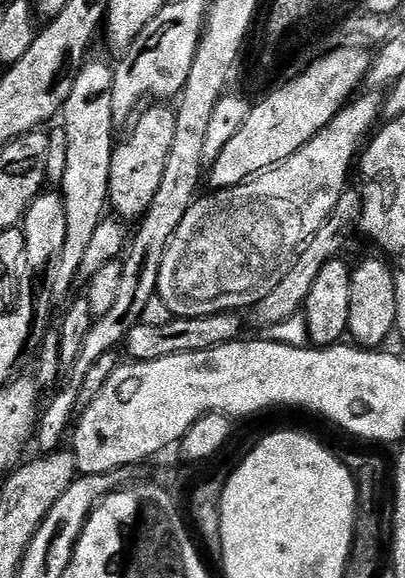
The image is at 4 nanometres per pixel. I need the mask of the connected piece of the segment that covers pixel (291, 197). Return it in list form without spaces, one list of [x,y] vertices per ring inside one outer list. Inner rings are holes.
[[[367,92],[364,98],[356,97],[340,110],[339,115],[325,129],[317,132],[317,136],[313,136],[313,140],[309,140],[309,144],[305,144],[297,152],[293,152],[293,156],[289,156],[289,160],[285,160],[280,166],[266,170],[264,174],[258,174],[255,178],[248,178],[239,186],[228,190],[216,190],[210,195],[212,198],[203,196],[194,202],[189,208],[189,212],[185,212],[185,220],[181,220],[181,228],[177,228],[177,232],[165,252],[165,261],[161,263],[161,280],[157,297],[165,300],[165,304],[169,304],[169,312],[173,312],[177,318],[204,318],[210,314],[243,312],[243,309],[246,311],[248,308],[255,307],[261,300],[265,300],[265,296],[269,296],[269,292],[273,292],[273,288],[277,288],[277,284],[281,284],[281,280],[285,280],[285,276],[289,276],[289,272],[293,272],[295,261],[303,255],[303,249],[309,244],[309,240],[313,240],[313,236],[317,236],[321,224],[325,224],[329,220],[333,208],[337,208],[337,200],[341,200],[341,196],[349,189],[347,177],[351,174],[351,165],[354,162],[356,165],[369,135],[376,129],[375,121],[380,121],[383,101],[384,99],[375,92]]]

